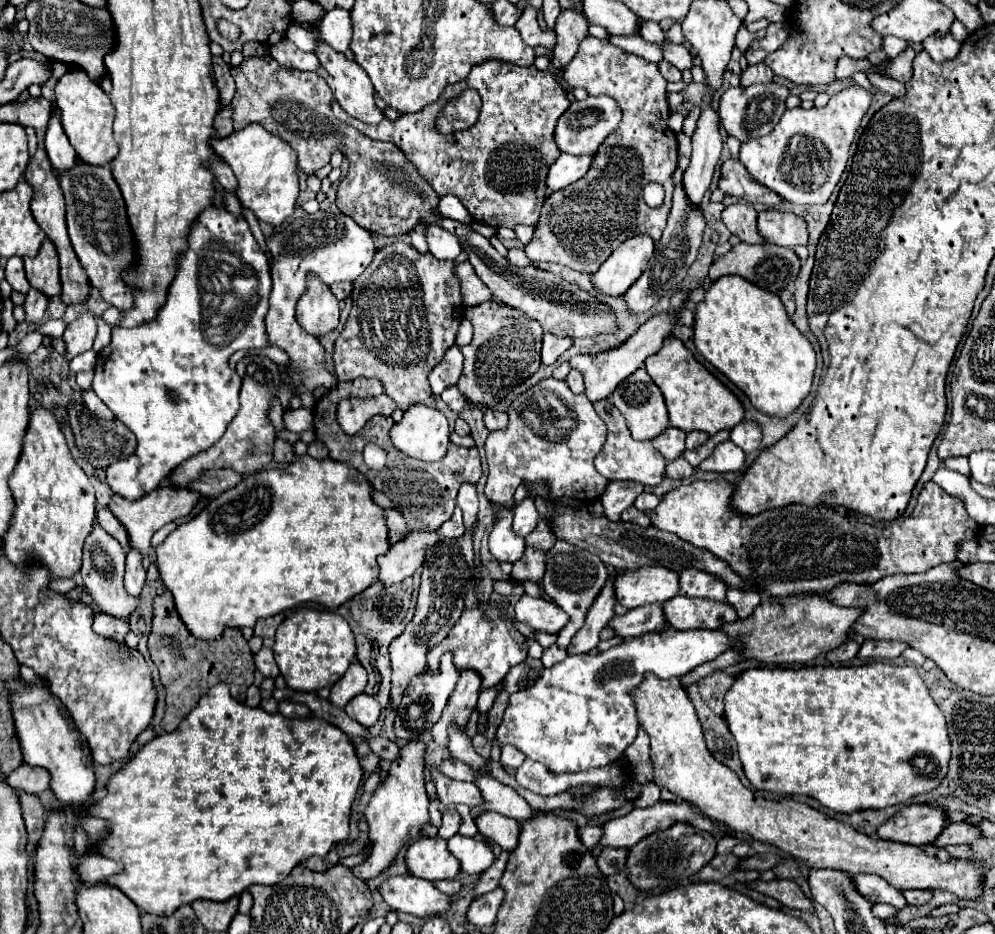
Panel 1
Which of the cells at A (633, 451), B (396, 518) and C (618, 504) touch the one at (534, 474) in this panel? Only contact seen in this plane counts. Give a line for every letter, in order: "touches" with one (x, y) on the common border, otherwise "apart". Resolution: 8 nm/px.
A: touches (602, 445)
B: apart
C: touches (603, 490)

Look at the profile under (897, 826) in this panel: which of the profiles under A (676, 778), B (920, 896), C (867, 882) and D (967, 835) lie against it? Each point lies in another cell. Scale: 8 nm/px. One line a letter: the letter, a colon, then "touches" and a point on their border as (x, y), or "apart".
A: touches (898, 841)
B: apart
C: apart
D: touches (939, 834)

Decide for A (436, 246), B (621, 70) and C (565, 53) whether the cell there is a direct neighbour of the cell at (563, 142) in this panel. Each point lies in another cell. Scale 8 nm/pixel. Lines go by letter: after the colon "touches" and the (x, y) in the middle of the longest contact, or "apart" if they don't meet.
A: apart
B: touches (619, 121)
C: apart

